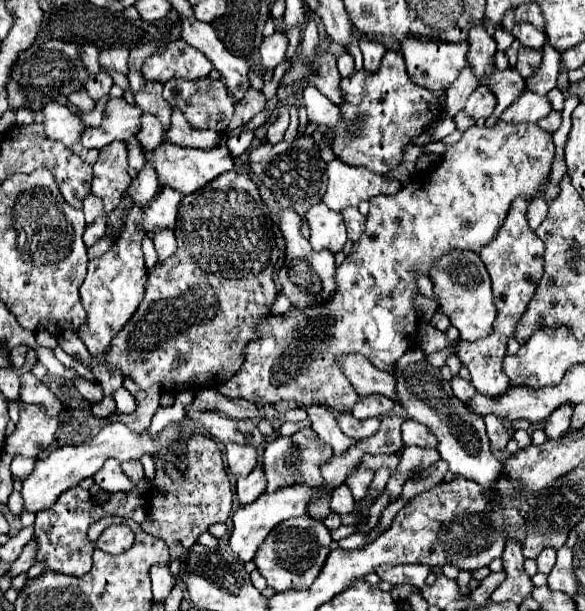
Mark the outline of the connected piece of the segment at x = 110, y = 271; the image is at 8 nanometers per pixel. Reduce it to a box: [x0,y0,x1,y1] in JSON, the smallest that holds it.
[77,207,147,357]

